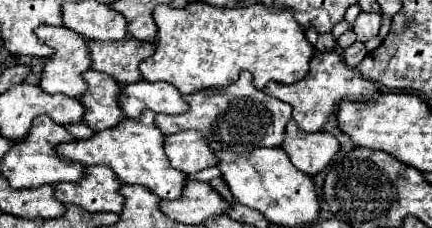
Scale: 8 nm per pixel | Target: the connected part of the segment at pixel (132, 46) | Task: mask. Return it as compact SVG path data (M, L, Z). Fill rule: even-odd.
M135 38L117 40L117 42L99 42L91 40L91 58L93 68L109 74L119 84L131 84L143 80L139 76L139 64L155 52L153 42L141 42Z

